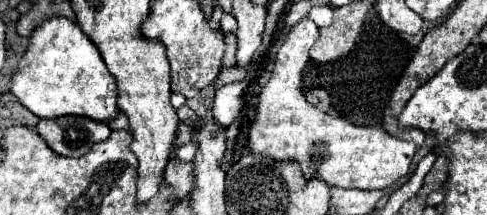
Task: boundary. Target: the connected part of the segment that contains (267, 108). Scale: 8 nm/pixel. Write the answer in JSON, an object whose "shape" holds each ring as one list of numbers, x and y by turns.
{"shape":[[302,17,286,35,282,41,276,59,274,69,270,73,268,83,262,87,258,95,258,103,254,109,254,119,248,125,248,149,254,155,270,157,274,161,290,161,298,163,304,179,320,179,328,187,344,187,344,189,386,189,400,177,404,177,410,169,412,157,416,155,416,143,414,141,402,141,392,135,388,135,382,127,358,127,348,123,342,117,330,117,328,113,312,107,302,93,302,69,308,63,308,51,318,39,318,27,310,17]]}

